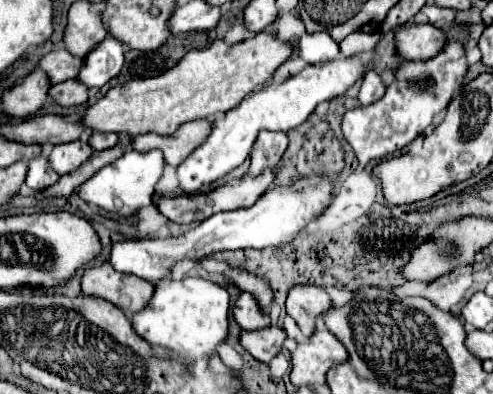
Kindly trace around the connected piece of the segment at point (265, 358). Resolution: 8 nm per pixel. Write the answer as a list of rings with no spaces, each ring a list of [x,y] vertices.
[[[270,325],[256,331],[242,331],[240,333],[240,345],[258,361],[268,363],[286,341],[286,331],[278,325]]]

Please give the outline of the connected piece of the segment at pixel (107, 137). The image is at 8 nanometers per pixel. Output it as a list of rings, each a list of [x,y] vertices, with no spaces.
[[[92,133],[88,143],[92,145],[92,149],[100,151],[100,149],[110,149],[118,143],[118,135],[116,133]]]

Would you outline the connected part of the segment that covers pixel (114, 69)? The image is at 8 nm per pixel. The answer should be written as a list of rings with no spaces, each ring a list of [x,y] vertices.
[[[108,37],[86,55],[84,67],[78,79],[88,87],[100,89],[102,85],[106,85],[110,79],[114,79],[120,73],[124,63],[126,63],[124,43],[118,41],[116,37]]]

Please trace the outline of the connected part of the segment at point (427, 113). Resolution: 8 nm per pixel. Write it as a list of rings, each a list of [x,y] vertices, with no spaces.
[[[446,43],[444,51],[434,59],[424,63],[404,61],[396,71],[396,81],[388,85],[386,95],[380,101],[350,109],[342,119],[342,131],[344,139],[352,145],[360,167],[364,167],[370,159],[382,159],[406,147],[418,135],[422,135],[434,117],[446,109],[458,87],[458,81],[464,79],[466,69],[464,47],[460,43]]]

